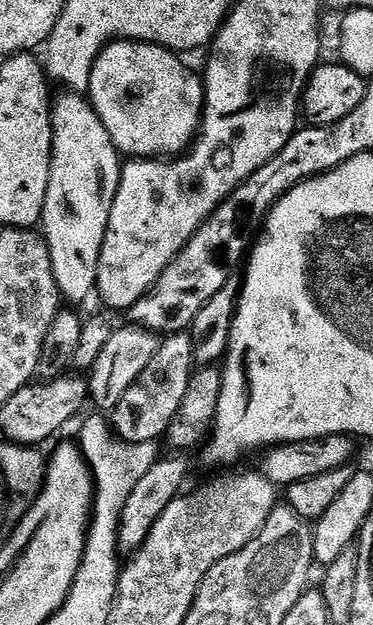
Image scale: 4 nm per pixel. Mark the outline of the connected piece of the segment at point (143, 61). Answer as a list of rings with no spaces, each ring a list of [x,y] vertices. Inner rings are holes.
[[[114,40],[94,62],[87,97],[122,155],[137,160],[177,156],[194,141],[205,108],[205,84],[177,58],[163,46]]]

